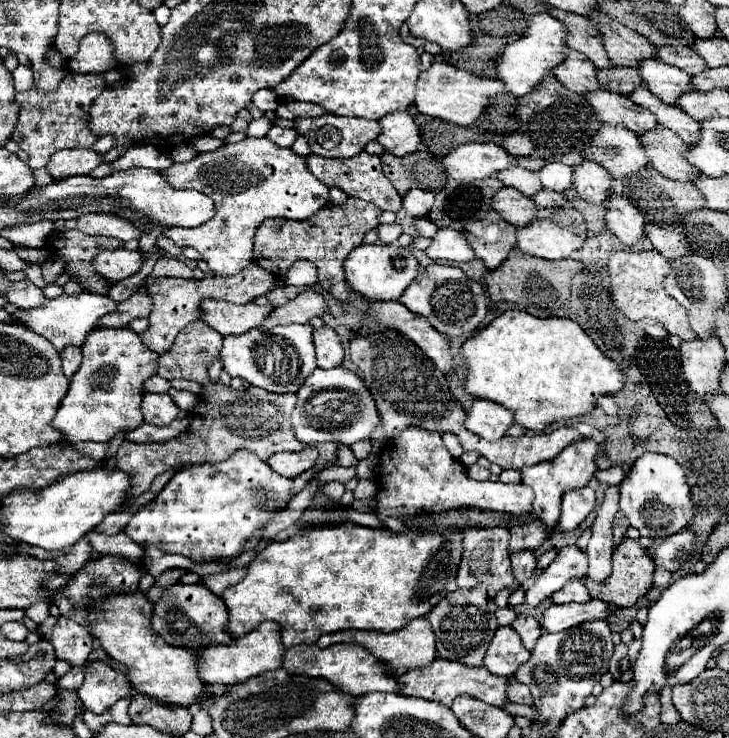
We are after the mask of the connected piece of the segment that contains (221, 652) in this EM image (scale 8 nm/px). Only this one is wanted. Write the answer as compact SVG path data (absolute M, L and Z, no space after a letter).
M272 621L260 623L256 629L246 633L240 639L234 639L228 645L208 645L196 651L198 657L198 677L208 685L236 685L244 683L250 677L282 667L284 645L280 641L280 629Z

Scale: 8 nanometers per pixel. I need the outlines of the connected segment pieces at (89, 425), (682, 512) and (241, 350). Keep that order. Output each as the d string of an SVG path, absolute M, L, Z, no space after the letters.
M96 327L82 347L82 365L70 379L70 391L64 397L54 427L68 435L68 445L80 441L110 441L120 429L136 429L142 425L140 401L142 383L156 375L158 355L140 341L130 327Z
M644 453L620 485L620 509L630 525L644 531L644 537L664 539L686 529L694 517L694 499L684 469L666 455Z
M290 325L286 327L286 335L276 335L278 329L270 333L262 333L252 329L244 335L224 337L224 347L220 357L224 361L230 377L242 377L250 385L258 385L270 393L296 393L306 377L316 369L316 353L312 345L312 327L310 325Z

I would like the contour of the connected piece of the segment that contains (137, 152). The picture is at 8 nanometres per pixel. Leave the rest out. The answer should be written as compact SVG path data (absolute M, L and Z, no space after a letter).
M134 145L110 165L110 173L118 173L130 167L148 167L152 171L160 171L160 169L166 171L168 165L172 165L172 159L164 149L156 145Z

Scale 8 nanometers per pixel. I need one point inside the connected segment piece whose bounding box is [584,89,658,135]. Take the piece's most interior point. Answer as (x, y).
(614, 109)

